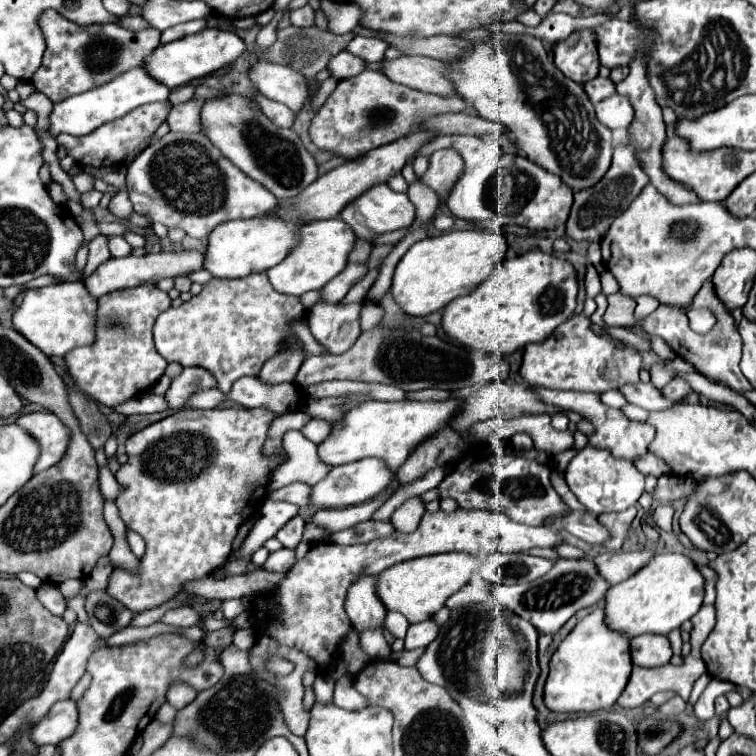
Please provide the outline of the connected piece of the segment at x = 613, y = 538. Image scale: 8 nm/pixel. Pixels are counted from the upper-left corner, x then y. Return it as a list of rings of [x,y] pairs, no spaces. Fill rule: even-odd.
[[[630,507],[622,513],[598,515],[598,521],[602,525],[606,525],[608,531],[610,531],[610,539],[604,543],[604,547],[608,551],[618,551],[624,545],[624,541],[628,539],[628,529],[630,529],[634,517],[636,517],[636,507]]]

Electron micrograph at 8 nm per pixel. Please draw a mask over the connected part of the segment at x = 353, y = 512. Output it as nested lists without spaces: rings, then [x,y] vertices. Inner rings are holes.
[[[372,499],[372,503],[360,503],[352,507],[342,507],[342,509],[318,509],[308,523],[318,525],[330,533],[348,529],[360,521],[366,521],[374,515],[374,511],[382,505],[382,499]]]

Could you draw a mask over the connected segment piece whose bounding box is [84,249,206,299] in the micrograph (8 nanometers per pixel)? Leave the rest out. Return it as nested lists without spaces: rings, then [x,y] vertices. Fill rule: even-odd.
[[[184,249],[184,251],[174,251],[174,253],[154,253],[154,255],[144,255],[144,257],[120,257],[120,259],[108,259],[102,263],[88,279],[84,279],[84,285],[88,291],[98,299],[106,293],[112,293],[116,289],[126,289],[126,287],[138,287],[144,283],[158,283],[160,279],[166,277],[178,277],[178,275],[190,275],[194,271],[204,269],[204,253],[198,249]]]

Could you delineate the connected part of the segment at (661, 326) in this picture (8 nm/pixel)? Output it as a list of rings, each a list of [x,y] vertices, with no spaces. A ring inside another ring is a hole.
[[[710,279],[700,287],[700,291],[694,295],[694,299],[692,299],[692,303],[688,307],[682,309],[682,307],[660,305],[654,313],[650,313],[648,317],[644,317],[640,321],[640,327],[646,333],[664,339],[680,359],[692,363],[708,381],[724,385],[724,387],[730,387],[736,393],[752,391],[752,385],[748,383],[748,379],[740,371],[740,357],[742,357],[742,339],[740,339],[740,333],[736,329],[732,313],[726,309],[726,305],[722,303],[722,299],[716,295],[716,289],[714,289],[714,285],[712,285]],[[698,307],[710,307],[714,311],[714,315],[718,317],[718,323],[706,335],[698,335],[698,333],[694,333],[688,327],[686,311],[688,309],[698,309]]]

